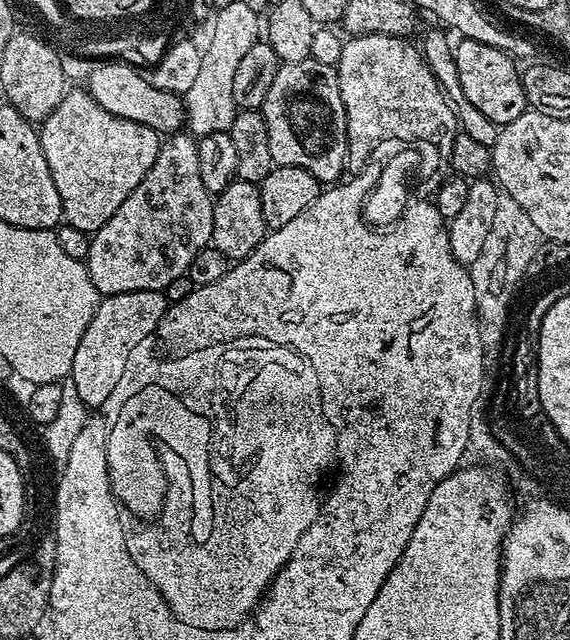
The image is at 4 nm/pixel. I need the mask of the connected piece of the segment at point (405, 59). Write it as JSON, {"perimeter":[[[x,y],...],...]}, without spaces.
{"perimeter":[[[362,33],[359,37],[348,36],[343,42],[341,59],[337,66],[339,75],[339,90],[341,91],[341,103],[345,103],[345,119],[347,120],[347,169],[358,171],[362,169],[364,163],[371,158],[371,153],[380,148],[382,141],[403,141],[404,146],[413,147],[419,153],[419,166],[417,170],[417,181],[430,191],[438,190],[448,176],[451,168],[451,156],[453,155],[453,139],[457,132],[457,118],[452,102],[447,102],[447,97],[443,94],[440,78],[433,75],[429,63],[423,58],[422,52],[418,48],[411,46],[410,40],[402,37],[390,37],[389,35],[377,35],[376,33]]]}

